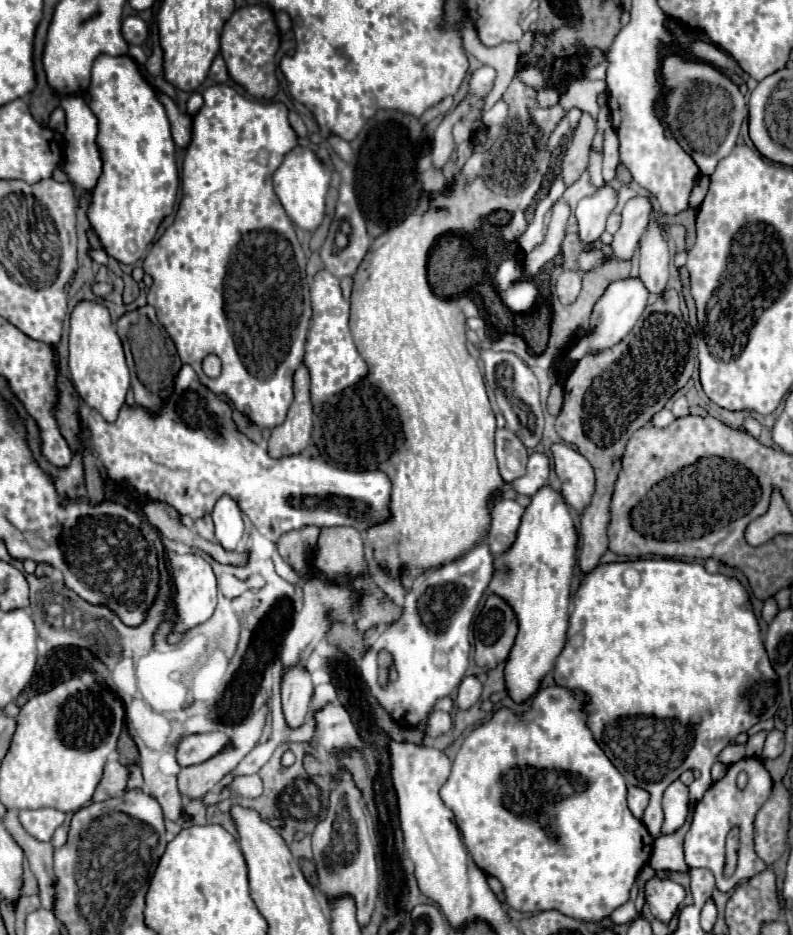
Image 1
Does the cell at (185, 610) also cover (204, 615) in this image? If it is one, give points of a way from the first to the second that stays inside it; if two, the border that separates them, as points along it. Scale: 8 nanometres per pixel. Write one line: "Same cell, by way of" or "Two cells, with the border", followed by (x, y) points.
Same cell, by way of (194, 609)

